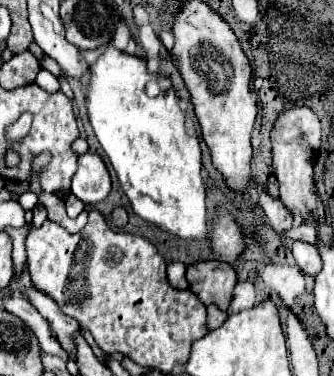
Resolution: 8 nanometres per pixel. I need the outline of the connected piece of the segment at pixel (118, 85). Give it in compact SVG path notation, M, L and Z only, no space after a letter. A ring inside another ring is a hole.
M113 46L105 48L105 54L99 56L89 72L89 120L119 176L133 212L175 238L207 244L209 220L201 180L201 148L199 140L185 130L185 114L171 82L163 76L149 74L141 58L123 54ZM153 78L159 82L161 92L149 98L145 84Z

